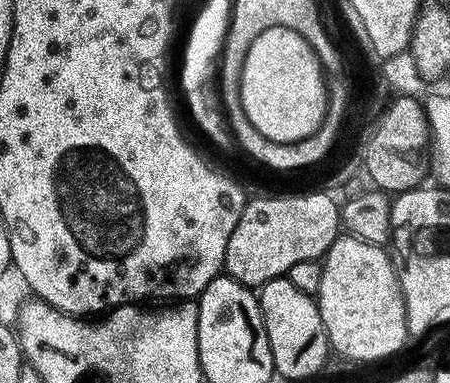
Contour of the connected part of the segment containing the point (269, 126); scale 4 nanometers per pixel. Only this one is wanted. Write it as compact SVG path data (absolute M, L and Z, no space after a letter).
M266 28L245 56L240 78L241 104L249 124L274 142L300 142L317 132L326 116L327 85L314 49L295 30Z

